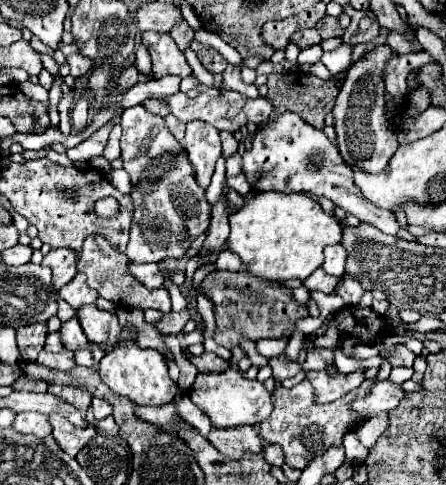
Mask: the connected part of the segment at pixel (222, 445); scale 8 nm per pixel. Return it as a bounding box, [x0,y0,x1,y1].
[208,426,262,458]

